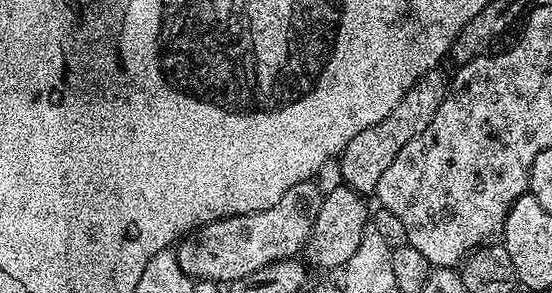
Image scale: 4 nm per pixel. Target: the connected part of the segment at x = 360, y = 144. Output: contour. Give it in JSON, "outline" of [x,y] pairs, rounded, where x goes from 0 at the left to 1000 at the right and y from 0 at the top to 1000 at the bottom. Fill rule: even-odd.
{"outline":[[[790,235],[764,256],[745,294],[741,317],[734,317],[734,331],[726,331],[719,358],[712,358],[712,386],[705,386],[697,413],[683,413],[683,427],[654,440],[654,454],[647,454],[647,468],[639,468],[632,495],[625,495],[612,546],[618,563],[618,604],[627,635],[659,672],[670,669],[683,645],[683,618],[690,618],[690,590],[697,590],[697,577],[712,563],[712,536],[719,536],[719,522],[726,522],[726,509],[734,509],[734,495],[741,495],[748,468],[777,440],[777,413],[792,399],[792,372],[808,331],[813,294],[812,259],[803,259],[799,246],[801,239]]]}

